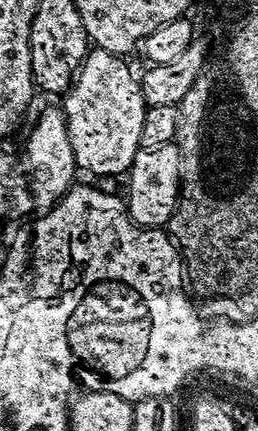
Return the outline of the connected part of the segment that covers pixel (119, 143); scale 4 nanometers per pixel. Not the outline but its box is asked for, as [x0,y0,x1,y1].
[63,50,146,177]

